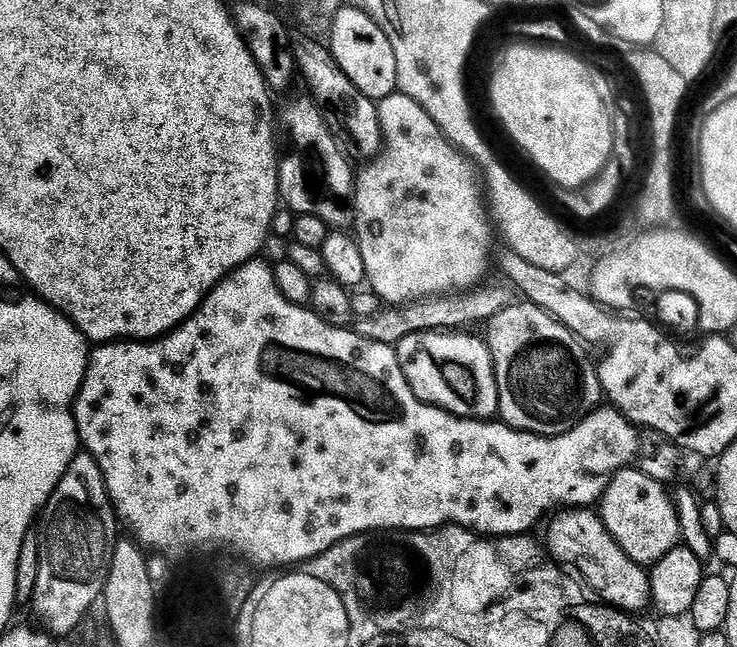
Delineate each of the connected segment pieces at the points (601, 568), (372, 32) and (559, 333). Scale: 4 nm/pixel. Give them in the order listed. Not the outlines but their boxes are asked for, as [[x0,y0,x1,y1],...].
[[546,508,652,614],[330,7,398,102],[486,302,598,436]]

